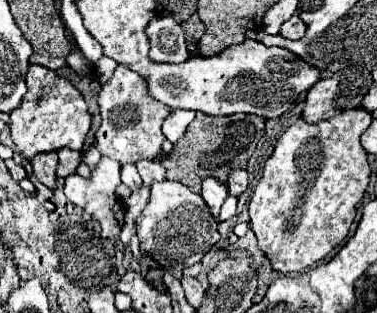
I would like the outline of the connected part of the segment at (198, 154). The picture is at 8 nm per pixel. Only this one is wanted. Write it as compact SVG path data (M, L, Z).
M199 111L197 117L189 123L185 137L173 145L173 151L169 155L161 157L161 165L167 169L167 179L179 181L191 191L201 193L201 179L217 177L219 181L227 183L227 177L233 169L245 169L263 135L265 119L259 115L211 117Z

